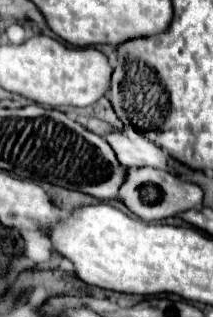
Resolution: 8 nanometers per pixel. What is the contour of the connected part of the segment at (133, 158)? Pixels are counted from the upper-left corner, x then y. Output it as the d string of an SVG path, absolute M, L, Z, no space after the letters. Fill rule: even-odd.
M111 133L105 139L113 147L113 151L123 167L169 169L167 153L161 147L157 147L153 141L145 139L141 133L135 133L135 135Z

